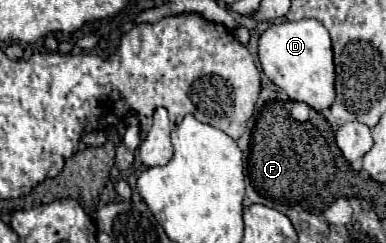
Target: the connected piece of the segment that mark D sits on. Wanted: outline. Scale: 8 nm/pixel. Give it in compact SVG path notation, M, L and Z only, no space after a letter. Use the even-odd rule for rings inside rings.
M317 20L275 22L259 38L259 60L265 76L289 94L295 102L305 102L317 112L329 110L335 98L335 66L327 28Z

